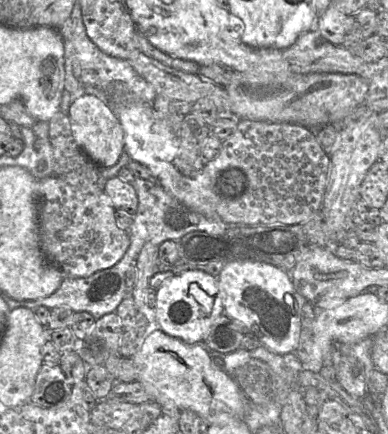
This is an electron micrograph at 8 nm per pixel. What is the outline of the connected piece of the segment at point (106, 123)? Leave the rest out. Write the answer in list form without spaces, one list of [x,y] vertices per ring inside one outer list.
[[[83,95],[72,102],[69,111],[73,136],[82,151],[99,167],[115,165],[124,150],[124,132],[115,112],[94,95]]]

